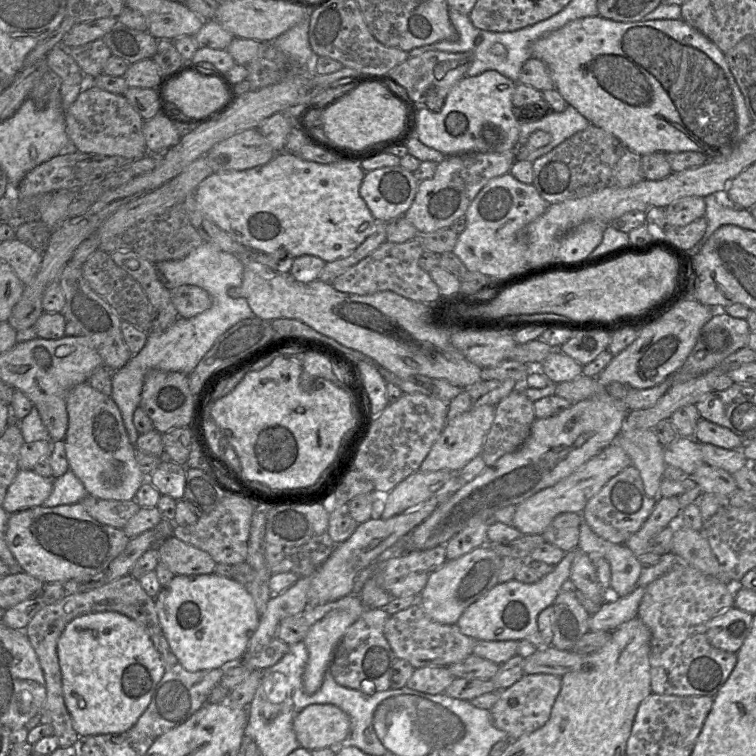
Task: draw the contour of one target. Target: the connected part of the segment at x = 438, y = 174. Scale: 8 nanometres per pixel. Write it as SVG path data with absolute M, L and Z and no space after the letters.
M516 149L500 153L468 153L446 156L438 163L434 176L418 183L416 196L404 214L406 219L418 230L420 235L449 228L458 218L463 217L481 189L493 178L510 172L516 161Z

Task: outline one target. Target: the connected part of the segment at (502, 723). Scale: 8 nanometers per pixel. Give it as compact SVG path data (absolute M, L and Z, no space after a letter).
M524 674L512 686L499 691L499 699L489 710L493 725L516 740L541 728L549 720L552 707L561 690L561 677L551 674Z

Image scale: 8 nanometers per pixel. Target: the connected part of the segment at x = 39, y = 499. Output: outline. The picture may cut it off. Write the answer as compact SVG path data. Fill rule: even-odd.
M20 470L9 486L2 508L8 514L42 506L53 491L53 479L44 478L34 470Z

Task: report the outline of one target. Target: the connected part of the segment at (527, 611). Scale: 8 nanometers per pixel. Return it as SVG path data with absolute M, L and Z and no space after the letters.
M579 548L565 553L564 558L553 570L536 583L526 584L514 579L496 584L486 594L468 606L459 617L456 625L462 634L474 640L521 641L527 640L536 650L546 649L537 625L539 613L553 605L559 592L569 583L571 566Z

